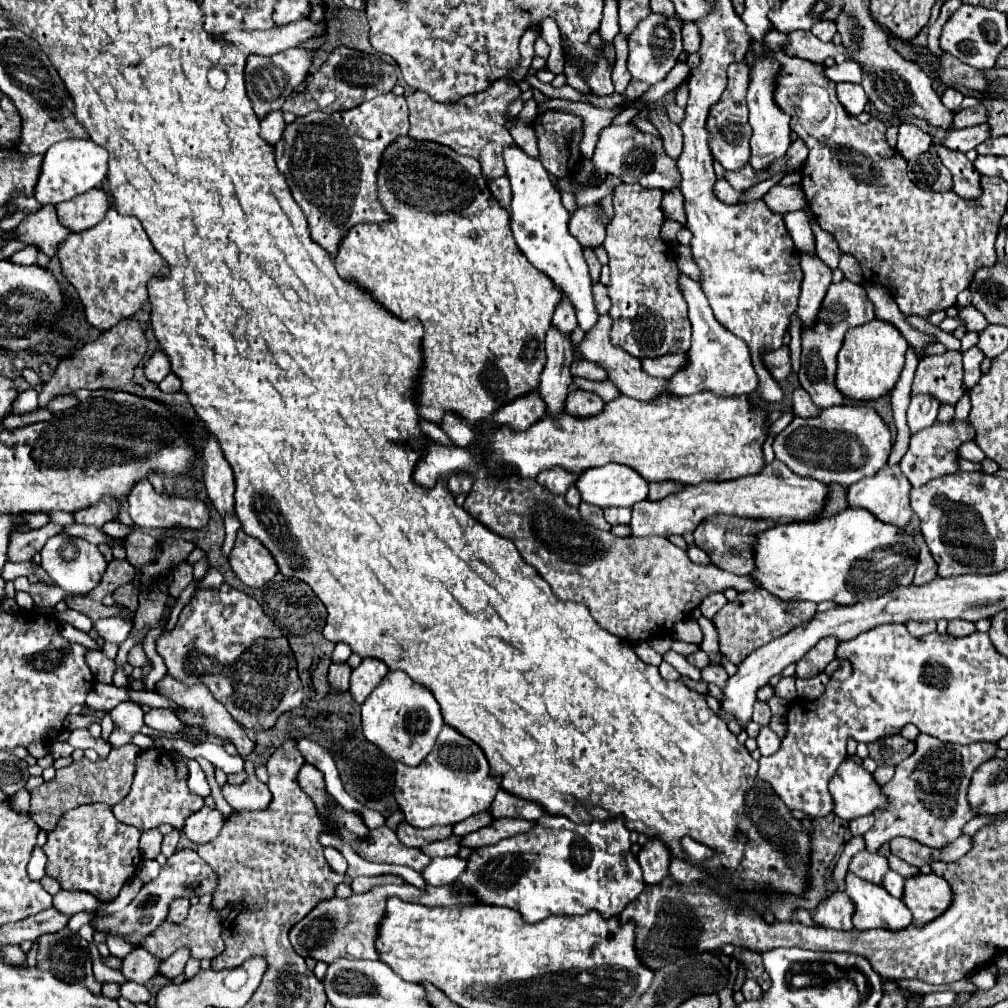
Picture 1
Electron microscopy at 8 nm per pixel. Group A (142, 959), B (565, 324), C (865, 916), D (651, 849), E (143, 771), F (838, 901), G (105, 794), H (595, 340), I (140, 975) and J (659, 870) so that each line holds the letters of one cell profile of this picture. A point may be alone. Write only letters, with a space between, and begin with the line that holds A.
A I
B
C
D J
E
F
G
H

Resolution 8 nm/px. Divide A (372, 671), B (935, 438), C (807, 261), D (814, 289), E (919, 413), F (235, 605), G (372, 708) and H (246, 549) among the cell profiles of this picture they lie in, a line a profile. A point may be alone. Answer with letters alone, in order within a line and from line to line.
A
B
C D
E
F
G
H

